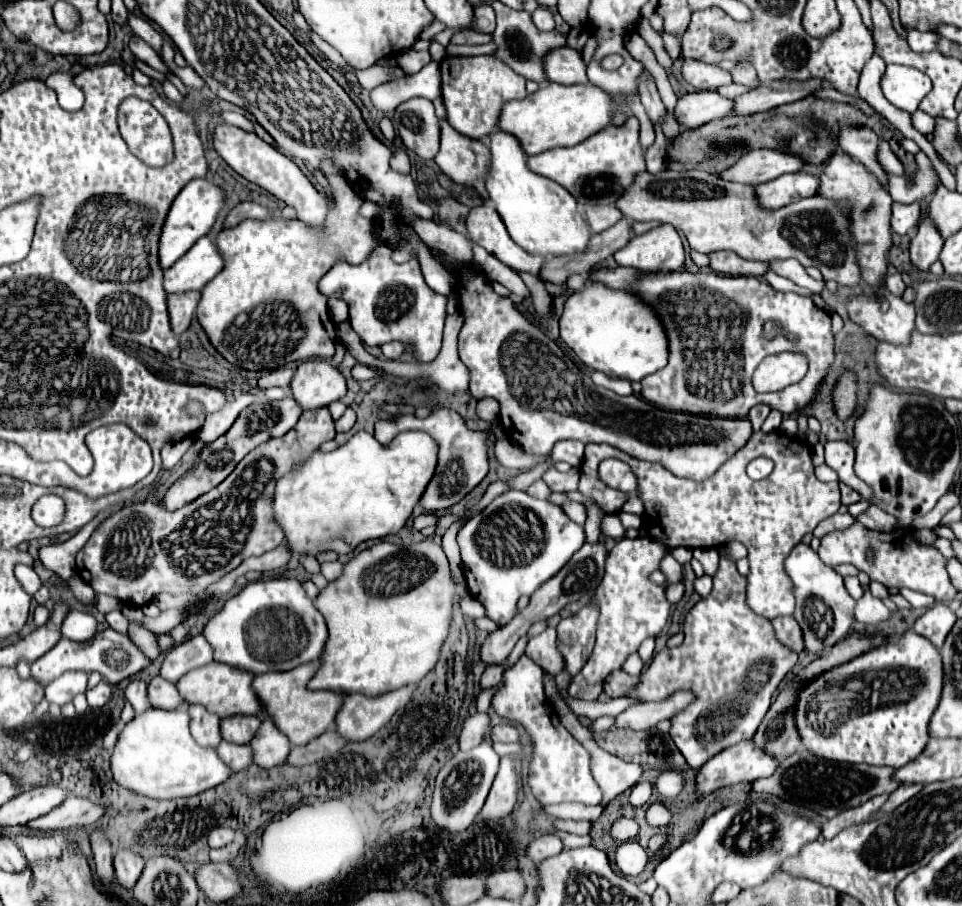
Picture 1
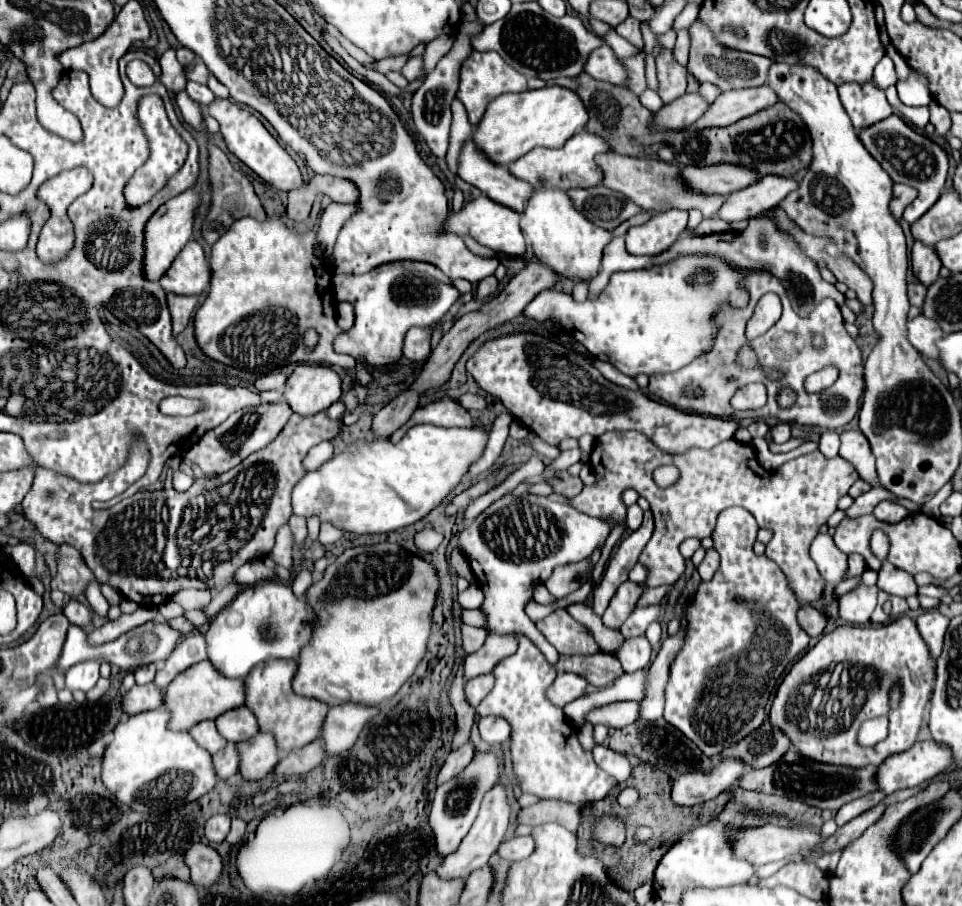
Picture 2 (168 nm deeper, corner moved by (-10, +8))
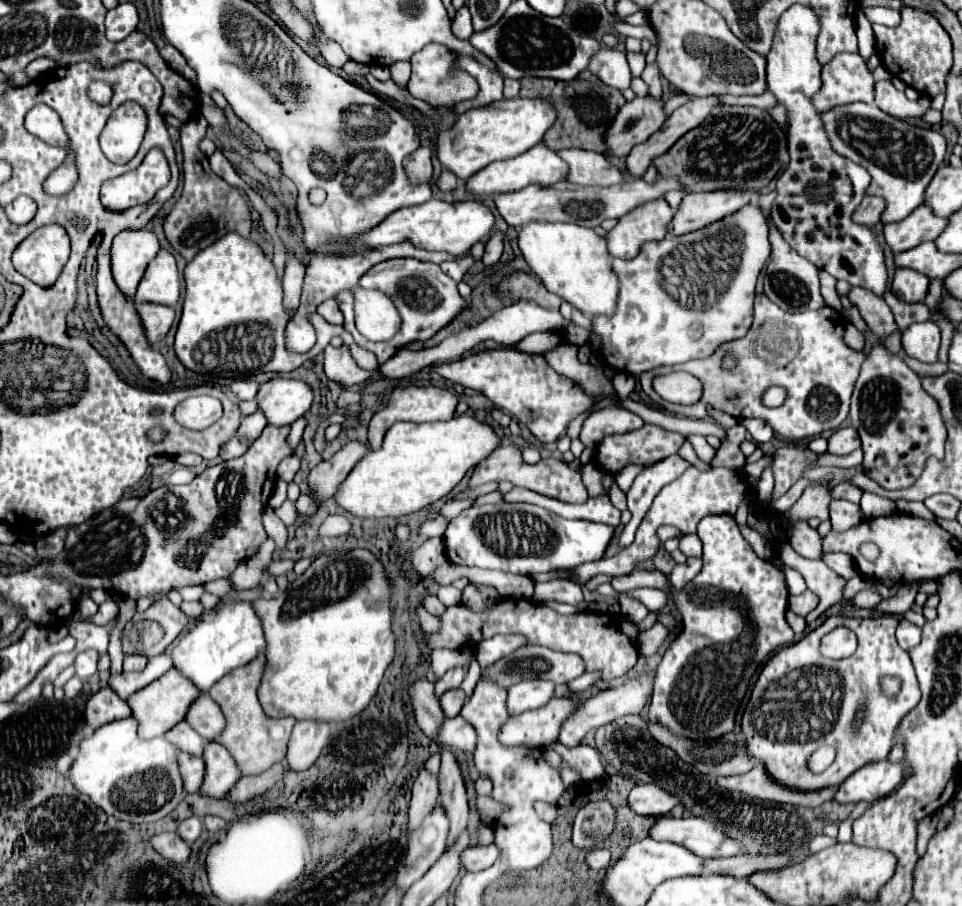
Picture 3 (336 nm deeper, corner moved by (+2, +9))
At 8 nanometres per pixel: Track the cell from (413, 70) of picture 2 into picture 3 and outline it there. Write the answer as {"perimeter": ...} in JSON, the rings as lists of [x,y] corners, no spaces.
{"perimeter":[[[430,43],[418,53],[414,53],[410,59],[412,63],[412,77],[408,81],[410,95],[428,101],[432,107],[440,105],[448,109],[452,109],[452,99],[472,99],[472,95],[476,95],[476,81],[470,75],[456,75],[456,79],[452,79],[452,75],[448,75],[448,71],[452,69],[452,59],[456,59],[456,53],[436,43]]]}

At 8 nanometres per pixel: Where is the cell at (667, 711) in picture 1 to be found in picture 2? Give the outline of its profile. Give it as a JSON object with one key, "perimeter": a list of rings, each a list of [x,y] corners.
{"perimeter":[[[616,702],[616,704],[608,704],[606,708],[594,708],[594,712],[588,712],[584,722],[592,726],[602,724],[608,726],[610,730],[616,730],[636,722],[636,716],[638,716],[636,702]]]}

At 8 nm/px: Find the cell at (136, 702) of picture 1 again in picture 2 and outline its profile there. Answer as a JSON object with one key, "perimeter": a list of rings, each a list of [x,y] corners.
{"perimeter":[[[146,664],[146,666],[140,666],[136,672],[136,684],[150,684],[156,676],[156,664]]]}

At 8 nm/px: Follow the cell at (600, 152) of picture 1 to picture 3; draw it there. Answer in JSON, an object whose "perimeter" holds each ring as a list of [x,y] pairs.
{"perimeter":[[[540,143],[532,149],[528,149],[526,153],[520,153],[516,157],[510,157],[504,161],[494,161],[488,167],[480,169],[478,173],[474,173],[468,179],[466,189],[470,193],[478,193],[478,195],[492,195],[496,191],[518,191],[520,187],[526,187],[532,183],[534,185],[552,185],[552,183],[564,181],[566,177],[568,177],[568,163],[564,163],[554,149]]]}

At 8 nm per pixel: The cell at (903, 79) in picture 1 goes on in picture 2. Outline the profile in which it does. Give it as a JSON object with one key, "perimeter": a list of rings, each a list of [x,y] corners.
{"perimeter":[[[910,70],[910,78],[906,82],[898,82],[898,98],[904,106],[928,106],[932,96],[926,76]]]}

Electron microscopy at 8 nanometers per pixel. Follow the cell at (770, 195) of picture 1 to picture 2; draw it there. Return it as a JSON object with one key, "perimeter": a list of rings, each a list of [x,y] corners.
{"perimeter":[[[764,176],[756,184],[750,184],[740,192],[728,194],[716,216],[724,222],[750,220],[756,214],[778,206],[780,200],[784,200],[786,194],[792,192],[796,186],[798,182],[794,182],[792,178]]]}

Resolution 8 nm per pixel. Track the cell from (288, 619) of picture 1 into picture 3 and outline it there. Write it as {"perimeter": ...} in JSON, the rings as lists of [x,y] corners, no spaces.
{"perimeter":[[[228,601],[220,603],[220,607],[208,615],[208,619],[200,619],[192,629],[188,629],[182,639],[172,647],[174,667],[188,675],[202,691],[208,691],[218,679],[228,675],[228,671],[236,667],[244,667],[258,653],[266,651],[266,639],[262,623],[250,601]]]}

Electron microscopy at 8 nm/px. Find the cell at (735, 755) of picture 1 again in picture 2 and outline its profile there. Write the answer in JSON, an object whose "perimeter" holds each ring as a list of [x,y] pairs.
{"perimeter":[[[724,758],[714,764],[710,774],[684,774],[674,778],[670,798],[676,806],[696,806],[716,798],[728,786],[736,784],[744,774],[746,766],[742,760]]]}

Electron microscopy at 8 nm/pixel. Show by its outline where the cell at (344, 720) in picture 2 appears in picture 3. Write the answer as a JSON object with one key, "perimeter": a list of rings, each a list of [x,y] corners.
{"perimeter":[[[298,721],[292,739],[288,743],[286,763],[294,771],[308,769],[322,753],[322,749],[330,741],[330,723],[326,721]]]}

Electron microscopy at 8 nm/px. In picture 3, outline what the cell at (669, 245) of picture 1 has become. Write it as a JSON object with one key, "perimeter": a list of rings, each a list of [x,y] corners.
{"perimeter":[[[660,199],[660,203],[646,203],[644,207],[630,211],[608,233],[608,253],[620,259],[636,257],[644,243],[662,241],[668,237],[672,217],[674,211],[664,199]]]}

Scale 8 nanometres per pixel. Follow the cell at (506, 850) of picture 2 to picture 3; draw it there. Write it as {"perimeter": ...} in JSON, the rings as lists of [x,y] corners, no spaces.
{"perimeter":[[[476,845],[464,853],[464,867],[468,871],[482,871],[488,869],[500,857],[500,849],[492,845]]]}

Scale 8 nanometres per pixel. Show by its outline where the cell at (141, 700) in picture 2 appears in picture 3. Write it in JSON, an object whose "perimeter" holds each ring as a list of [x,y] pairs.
{"perimeter":[[[110,687],[100,689],[86,703],[86,719],[92,729],[98,729],[110,721],[124,719],[130,715],[132,715],[132,709],[130,709],[128,701],[118,697]]]}

